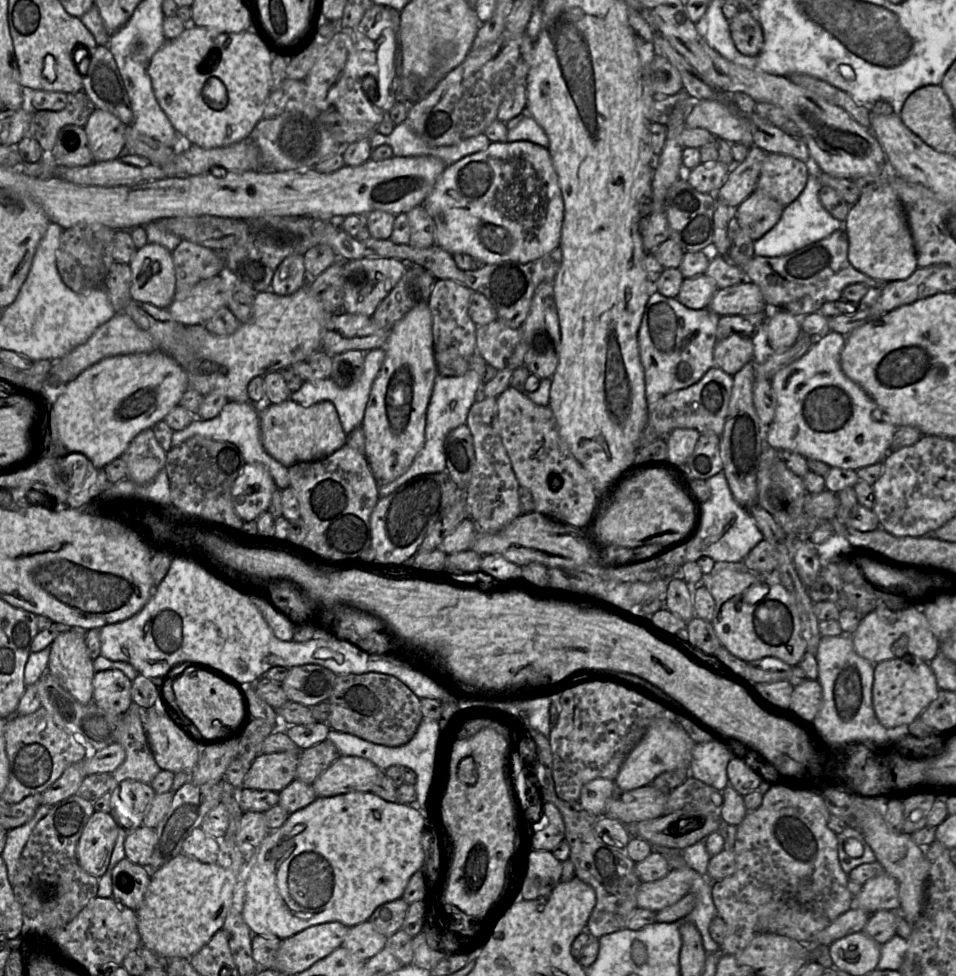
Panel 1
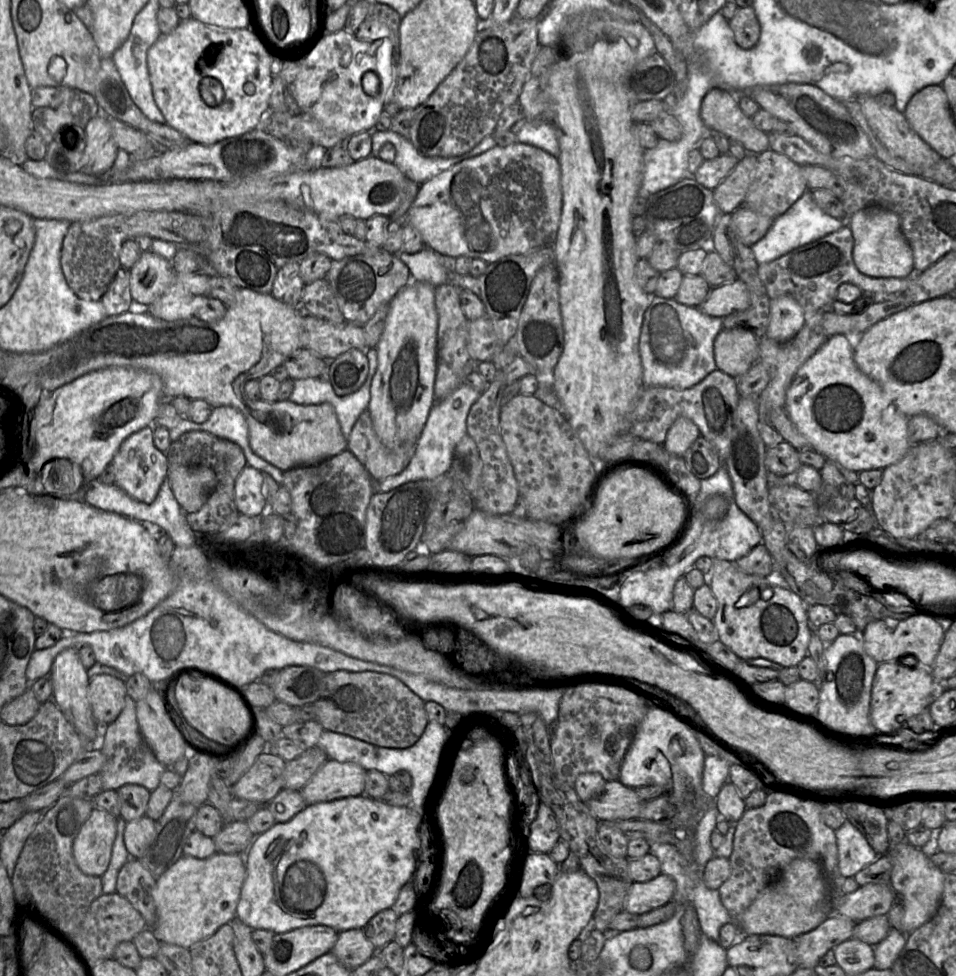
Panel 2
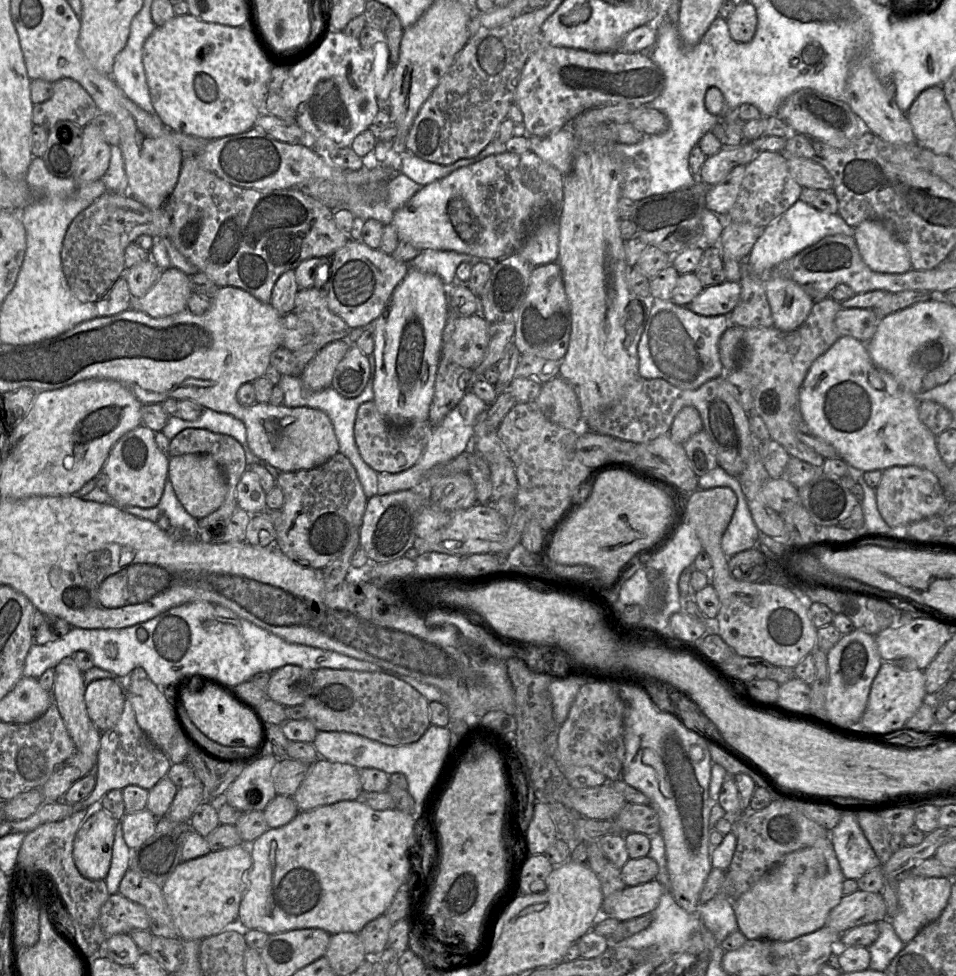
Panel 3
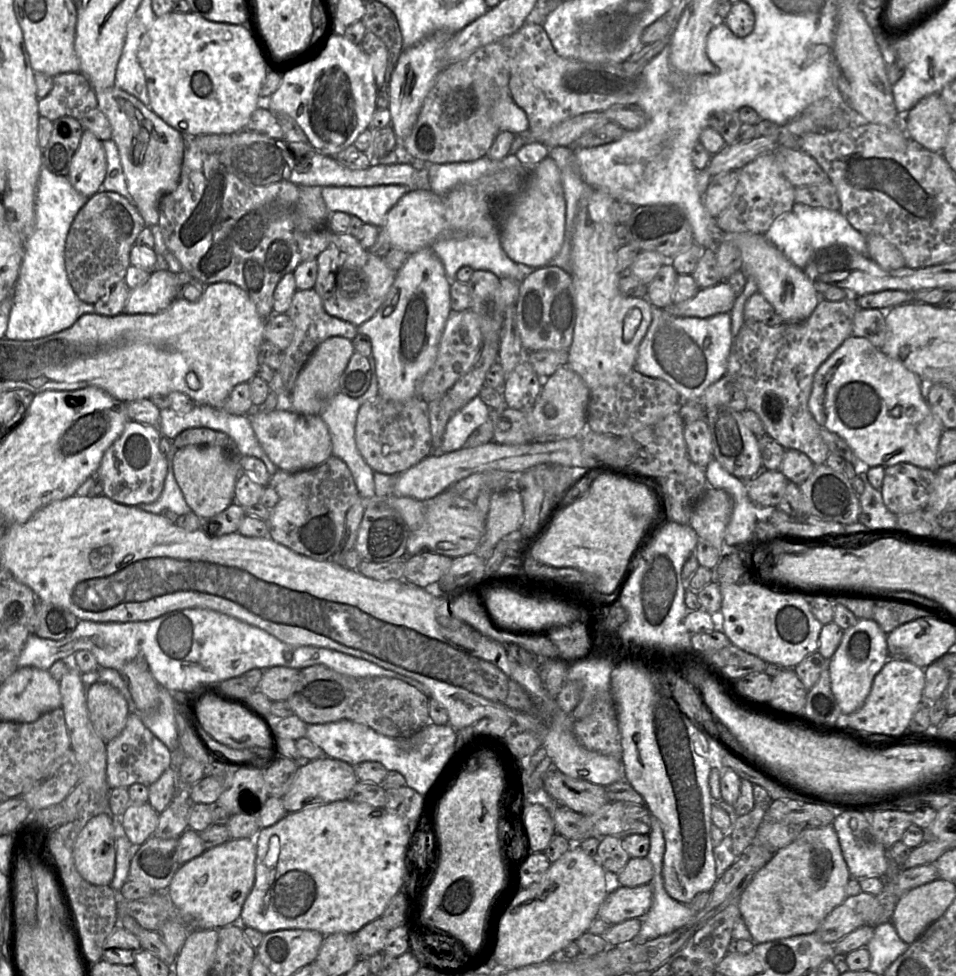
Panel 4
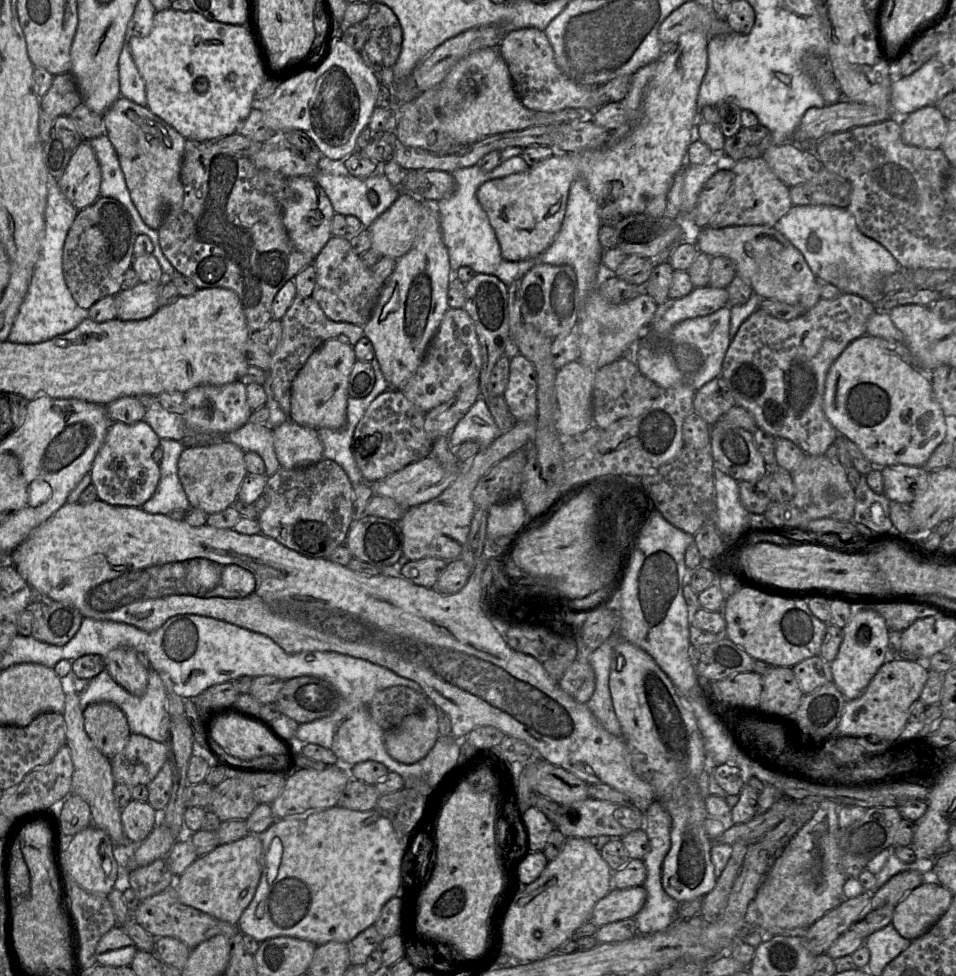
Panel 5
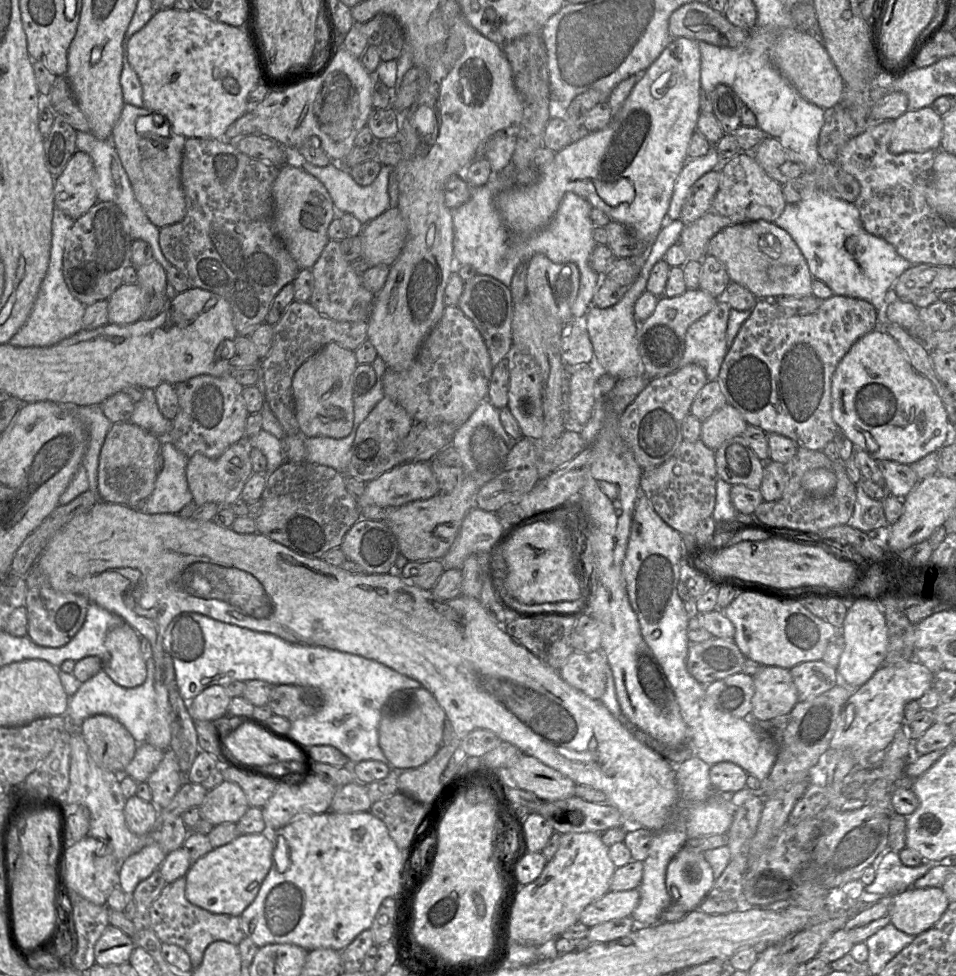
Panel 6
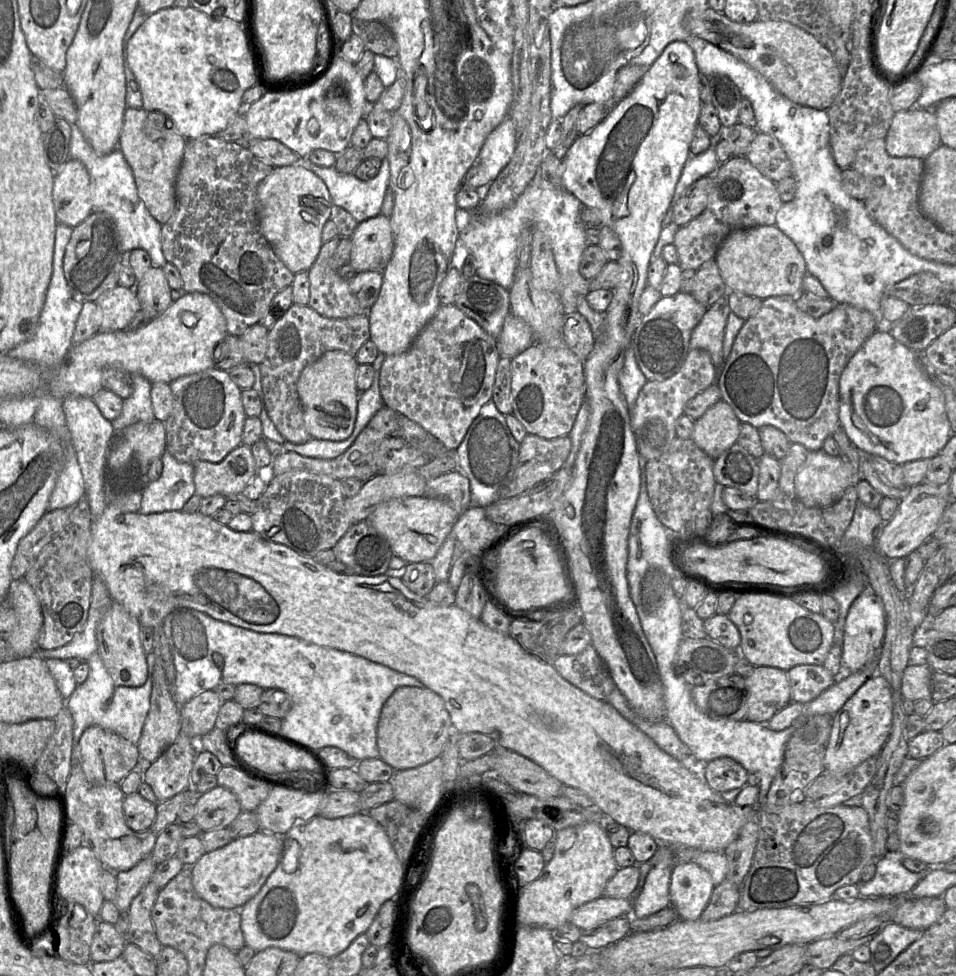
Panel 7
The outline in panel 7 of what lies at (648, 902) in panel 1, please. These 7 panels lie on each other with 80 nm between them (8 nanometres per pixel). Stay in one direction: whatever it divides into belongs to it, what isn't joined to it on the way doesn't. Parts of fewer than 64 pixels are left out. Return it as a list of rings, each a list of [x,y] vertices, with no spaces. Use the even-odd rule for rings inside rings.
[[[601,896],[577,908],[570,917],[570,922],[581,930],[596,927],[611,919],[631,915],[632,898],[614,898]]]

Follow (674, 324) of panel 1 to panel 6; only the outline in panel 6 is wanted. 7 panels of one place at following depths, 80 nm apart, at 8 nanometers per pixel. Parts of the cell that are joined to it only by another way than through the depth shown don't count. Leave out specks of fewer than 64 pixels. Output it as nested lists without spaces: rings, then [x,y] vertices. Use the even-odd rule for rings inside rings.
[[[724,298],[706,315],[689,326],[680,367],[698,364],[704,368],[708,382],[718,378],[728,352],[726,333],[731,307]]]

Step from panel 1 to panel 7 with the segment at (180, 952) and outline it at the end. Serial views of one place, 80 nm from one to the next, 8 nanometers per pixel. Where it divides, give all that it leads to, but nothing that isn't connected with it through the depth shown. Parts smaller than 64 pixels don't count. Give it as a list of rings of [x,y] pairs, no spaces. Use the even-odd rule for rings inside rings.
[[[257,831],[249,836],[235,838],[224,847],[205,853],[191,866],[195,892],[213,907],[240,910],[260,891],[276,868],[283,853],[283,836]]]

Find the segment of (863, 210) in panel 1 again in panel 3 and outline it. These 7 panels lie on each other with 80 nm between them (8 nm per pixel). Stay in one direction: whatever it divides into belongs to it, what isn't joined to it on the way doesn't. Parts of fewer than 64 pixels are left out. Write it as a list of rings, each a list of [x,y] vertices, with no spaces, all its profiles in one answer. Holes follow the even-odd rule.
[[[864,221],[854,229],[854,239],[861,258],[872,271],[901,274],[912,269],[908,248],[887,223]]]

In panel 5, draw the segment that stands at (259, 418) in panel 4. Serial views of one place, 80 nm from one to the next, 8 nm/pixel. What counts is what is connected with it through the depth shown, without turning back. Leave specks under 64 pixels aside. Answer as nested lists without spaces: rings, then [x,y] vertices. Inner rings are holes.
[[[287,419],[272,429],[273,445],[280,467],[293,469],[323,459],[318,429],[299,425]]]

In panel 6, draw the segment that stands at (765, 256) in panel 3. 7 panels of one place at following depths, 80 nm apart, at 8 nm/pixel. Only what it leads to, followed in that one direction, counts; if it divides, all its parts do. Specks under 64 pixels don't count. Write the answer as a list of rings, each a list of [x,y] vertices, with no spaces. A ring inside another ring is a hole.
[[[819,194],[795,204],[787,204],[782,214],[774,222],[785,230],[797,244],[809,266],[811,275],[828,285],[835,295],[860,298],[870,302],[879,316],[884,316],[884,308],[895,298],[891,288],[899,276],[913,264],[899,255],[893,245],[883,238],[868,233],[861,222],[854,203]]]

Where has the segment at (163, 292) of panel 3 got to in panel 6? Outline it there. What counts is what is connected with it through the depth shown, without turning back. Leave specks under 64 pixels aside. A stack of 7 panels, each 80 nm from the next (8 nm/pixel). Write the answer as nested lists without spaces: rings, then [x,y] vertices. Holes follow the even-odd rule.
[[[122,284],[108,299],[109,323],[128,325],[142,318],[150,295],[139,284]]]

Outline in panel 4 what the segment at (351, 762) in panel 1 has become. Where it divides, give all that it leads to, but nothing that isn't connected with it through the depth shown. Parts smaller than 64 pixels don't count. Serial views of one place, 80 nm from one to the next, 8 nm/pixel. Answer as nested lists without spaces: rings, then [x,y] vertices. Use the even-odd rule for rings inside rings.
[[[328,756],[310,760],[298,768],[289,791],[282,797],[283,805],[287,812],[291,813],[314,805],[344,800],[358,781],[354,767],[347,762]]]

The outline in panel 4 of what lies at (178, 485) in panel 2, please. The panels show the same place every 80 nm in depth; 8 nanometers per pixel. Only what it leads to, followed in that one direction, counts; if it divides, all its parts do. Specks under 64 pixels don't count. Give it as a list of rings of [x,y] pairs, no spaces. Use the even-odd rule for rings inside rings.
[[[187,446],[176,451],[173,472],[191,511],[201,519],[208,519],[234,502],[235,485],[241,467],[240,460],[233,461],[219,446]]]

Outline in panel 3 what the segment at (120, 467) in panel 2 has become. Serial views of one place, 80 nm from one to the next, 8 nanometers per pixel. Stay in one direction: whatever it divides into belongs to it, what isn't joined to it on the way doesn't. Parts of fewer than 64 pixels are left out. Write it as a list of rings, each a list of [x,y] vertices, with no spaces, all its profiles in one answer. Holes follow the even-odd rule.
[[[139,426],[122,435],[109,452],[103,471],[108,477],[107,493],[118,506],[151,508],[158,504],[168,477],[169,456],[157,447],[155,432]]]

